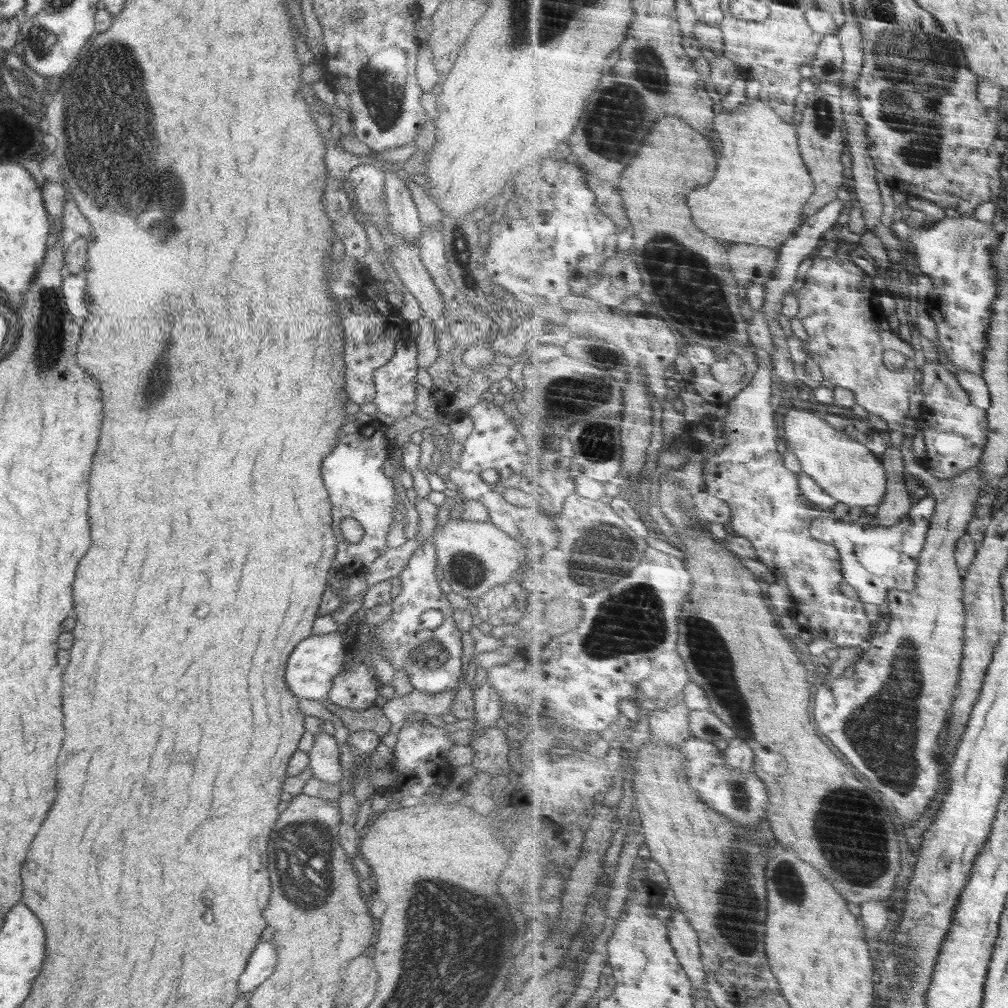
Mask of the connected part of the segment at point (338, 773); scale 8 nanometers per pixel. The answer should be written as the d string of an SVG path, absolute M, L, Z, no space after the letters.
M329 725L318 734L314 734L314 747L308 753L309 765L313 776L326 784L340 783L342 780L342 765L340 765L339 746Z

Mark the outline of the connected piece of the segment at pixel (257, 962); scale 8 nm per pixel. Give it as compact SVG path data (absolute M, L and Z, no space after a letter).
M260 942L248 960L246 976L244 974L240 976L240 990L250 992L263 984L266 978L271 978L276 964L278 964L278 952L274 942Z

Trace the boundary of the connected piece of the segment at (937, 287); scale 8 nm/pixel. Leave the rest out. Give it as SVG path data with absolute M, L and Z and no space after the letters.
M975 215L946 217L937 223L926 220L922 225L912 228L906 220L902 220L893 225L893 230L904 243L916 246L916 264L921 273L933 281L930 297L938 300L940 314L936 312L932 318L938 318L940 346L943 346L949 361L959 372L983 375L994 306L1001 288L994 256L1004 232L993 221L984 223Z

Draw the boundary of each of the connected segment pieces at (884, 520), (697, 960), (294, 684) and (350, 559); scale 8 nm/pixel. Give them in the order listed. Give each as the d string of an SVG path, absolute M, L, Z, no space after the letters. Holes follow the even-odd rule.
M891 446L881 460L889 471L889 494L880 505L877 517L884 526L898 526L904 516L913 511L913 503L909 500L910 493L904 481L904 456L898 452L897 447Z
M671 887L663 892L662 904L674 905L674 918L667 923L670 927L671 944L677 951L680 963L683 963L684 971L687 972L693 986L706 990L709 987L709 975L703 962L699 931L694 928L692 920L682 912L682 904L676 898L676 892Z
M334 631L330 634L310 635L301 640L288 657L285 668L284 680L288 683L288 688L299 699L322 701L327 698L327 694L333 685L333 680L344 665L344 656L348 654L342 639L342 631Z
M372 417L367 425L359 424L363 430L352 434L340 434L338 446L332 448L328 458L322 462L322 480L330 496L332 506L332 529L337 541L336 565L348 576L364 570L371 562L388 550L386 536L393 524L394 509L397 508L393 481L383 472L383 463L391 448L384 438L388 438L388 425L383 420ZM353 518L363 529L359 542L347 542L340 531L340 522Z

